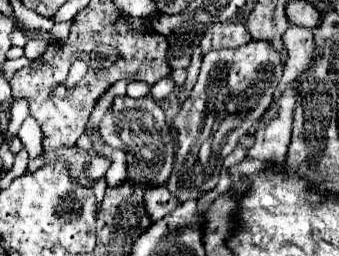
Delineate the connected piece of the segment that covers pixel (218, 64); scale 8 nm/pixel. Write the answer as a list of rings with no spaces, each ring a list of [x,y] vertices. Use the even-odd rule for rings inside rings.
[[[256,40],[238,50],[220,50],[204,56],[198,82],[172,122],[178,152],[166,188],[180,204],[216,188],[224,158],[272,102],[272,92],[282,78],[280,58],[274,48]]]

